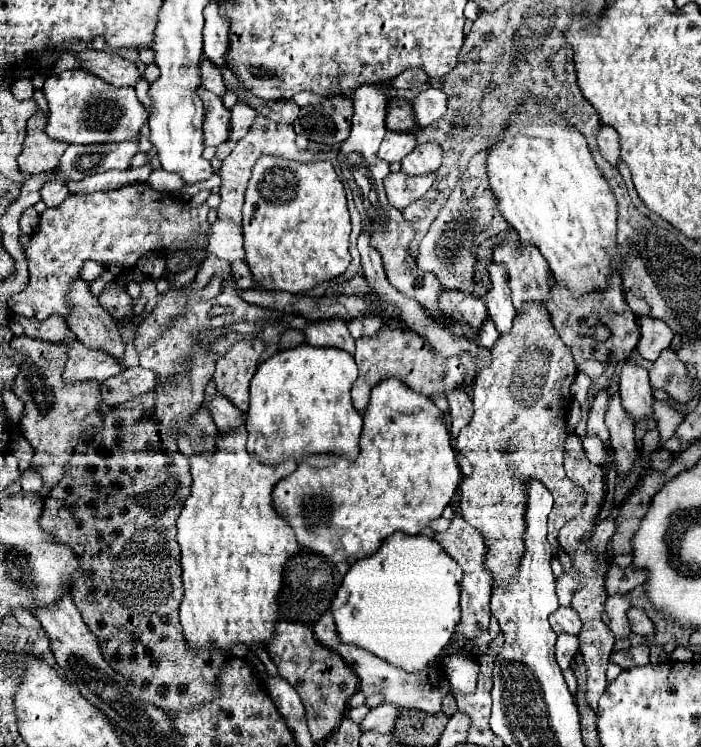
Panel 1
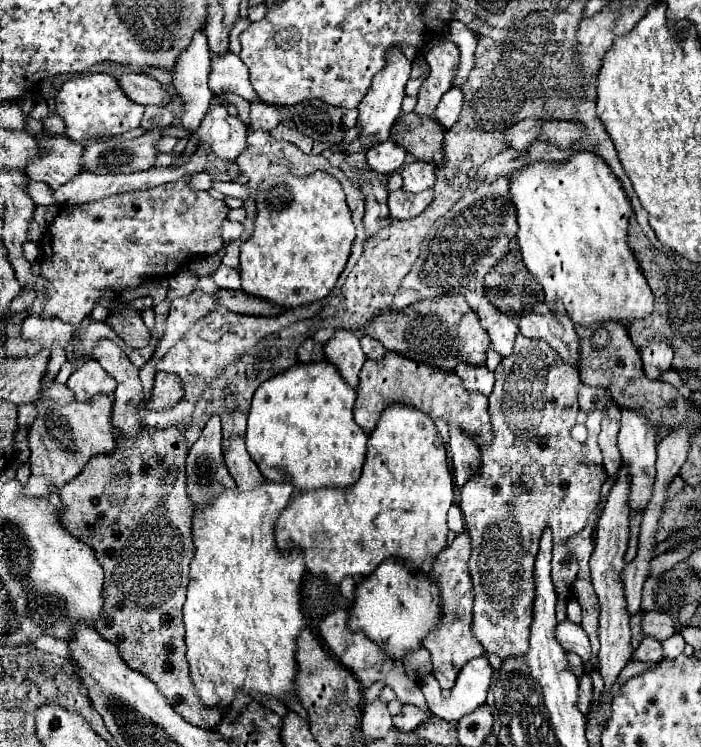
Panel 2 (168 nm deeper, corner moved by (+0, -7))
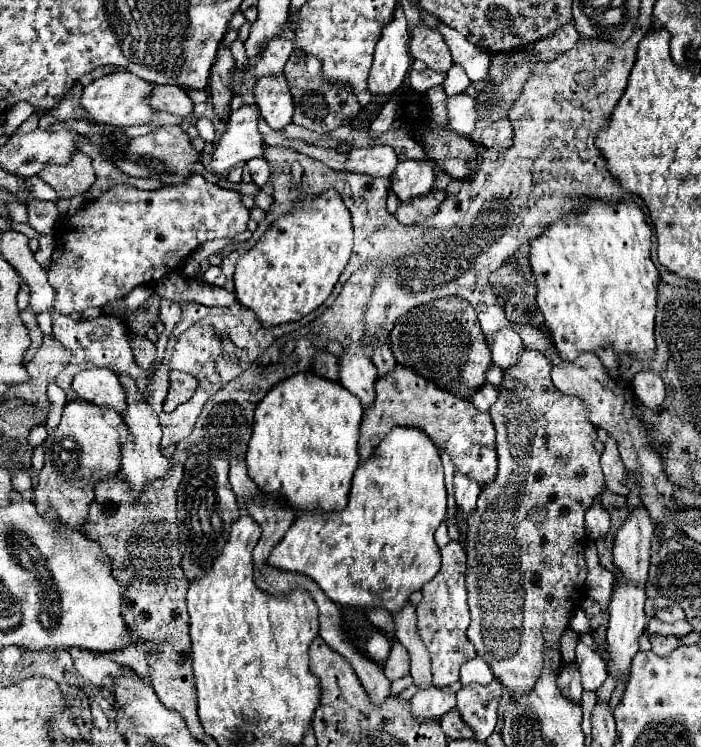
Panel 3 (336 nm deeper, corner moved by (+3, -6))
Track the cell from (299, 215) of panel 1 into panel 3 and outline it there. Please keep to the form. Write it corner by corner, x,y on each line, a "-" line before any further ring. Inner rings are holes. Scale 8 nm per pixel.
328,189
316,195
304,193
296,199
292,211
274,219
270,229
256,241
256,245
240,255
234,273
236,297
244,307
252,309
258,315
260,323
264,323
266,327
288,321
300,321
304,315
312,313
328,299
350,259
350,253
352,253
352,221
338,191

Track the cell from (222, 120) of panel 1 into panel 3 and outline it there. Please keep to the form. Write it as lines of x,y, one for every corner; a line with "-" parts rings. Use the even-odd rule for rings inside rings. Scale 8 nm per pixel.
242,105
238,111
230,113
226,131
222,133
210,159
212,173
222,173
238,163
246,163
248,159
262,157
264,141
256,123
258,113
256,105

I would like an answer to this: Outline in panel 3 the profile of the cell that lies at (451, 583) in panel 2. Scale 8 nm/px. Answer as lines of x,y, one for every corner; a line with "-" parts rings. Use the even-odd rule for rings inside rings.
450,541
442,549
442,567
434,579
430,579
422,587
422,601
418,603
418,635
432,657
432,681
436,687
452,685
458,681
458,671
462,663
476,655
474,645
466,637
466,629
470,625
470,613
466,605
466,553
460,541

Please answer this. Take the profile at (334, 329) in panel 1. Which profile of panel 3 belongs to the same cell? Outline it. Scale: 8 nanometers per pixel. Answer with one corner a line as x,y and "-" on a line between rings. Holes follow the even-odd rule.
360,341
344,345
344,353
338,359
340,367
340,383
356,395
364,407
374,401
374,381
378,379
378,371
370,357
366,357

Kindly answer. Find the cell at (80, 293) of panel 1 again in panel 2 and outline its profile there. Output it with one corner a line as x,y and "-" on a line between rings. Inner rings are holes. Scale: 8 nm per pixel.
101,340
93,348
93,358
117,380
117,390
115,390
115,406
113,406
113,426
119,430
123,438
135,438
141,430
147,428
145,420
137,414
137,406
143,402
143,388
139,382
139,370
129,362
125,352
111,340

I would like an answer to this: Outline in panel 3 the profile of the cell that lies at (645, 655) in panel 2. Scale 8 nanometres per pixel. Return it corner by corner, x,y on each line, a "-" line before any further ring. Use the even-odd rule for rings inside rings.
652,635
650,645
658,657
666,657
678,647
678,639
676,637
664,637
664,635

